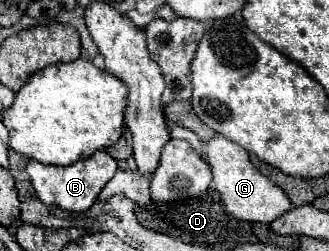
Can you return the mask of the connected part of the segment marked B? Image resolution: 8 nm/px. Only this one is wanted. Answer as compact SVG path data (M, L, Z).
M96 151L94 155L80 159L72 165L68 165L68 167L44 165L44 163L38 163L38 161L32 161L32 159L26 165L30 181L32 181L32 185L38 193L38 199L46 205L58 205L58 207L72 211L72 213L88 211L96 203L104 185L114 177L116 169L118 169L116 159L110 157L106 151Z

